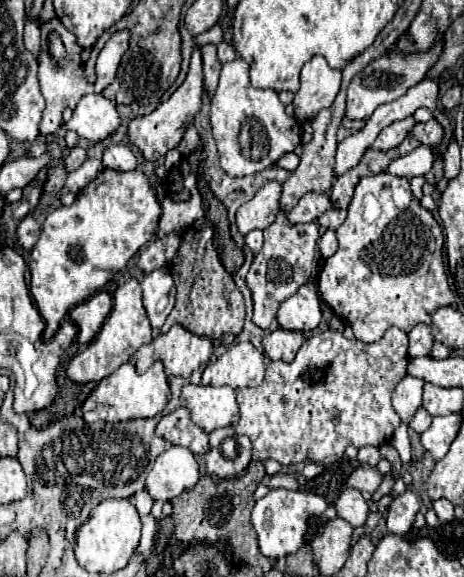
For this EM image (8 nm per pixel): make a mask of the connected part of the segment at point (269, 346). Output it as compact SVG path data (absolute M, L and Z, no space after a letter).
M276 329L272 333L266 333L262 339L262 347L266 351L266 355L272 361L294 361L298 349L302 347L304 337L298 331L284 331L284 329Z

